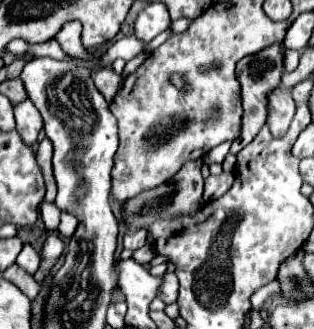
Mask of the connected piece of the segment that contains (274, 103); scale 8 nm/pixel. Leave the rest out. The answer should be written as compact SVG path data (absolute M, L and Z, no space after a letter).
M281 83L269 93L269 113L267 113L267 125L273 137L283 137L289 129L289 123L295 115L295 101L289 93L289 89L295 83Z

